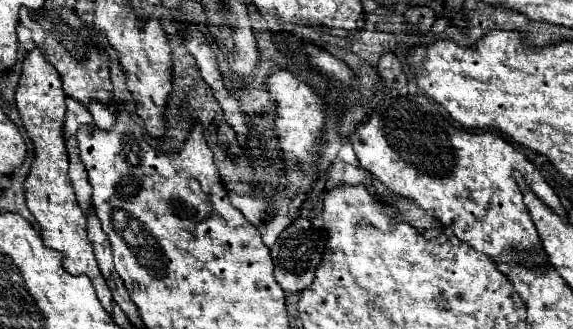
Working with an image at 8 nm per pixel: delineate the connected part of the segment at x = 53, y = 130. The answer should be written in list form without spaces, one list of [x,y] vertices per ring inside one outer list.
[[[36,46],[30,52],[26,52],[22,62],[22,76],[16,88],[16,106],[22,118],[22,124],[26,128],[28,138],[34,144],[34,162],[30,166],[30,172],[24,180],[24,196],[28,210],[34,214],[36,222],[40,224],[40,232],[44,238],[44,244],[52,250],[58,250],[64,254],[64,268],[74,274],[86,274],[98,294],[98,300],[102,306],[112,312],[112,292],[98,268],[98,262],[94,260],[94,244],[90,244],[86,236],[86,216],[74,196],[72,180],[68,178],[68,154],[64,148],[64,90],[62,80],[58,76],[58,70],[46,60],[42,50]]]

